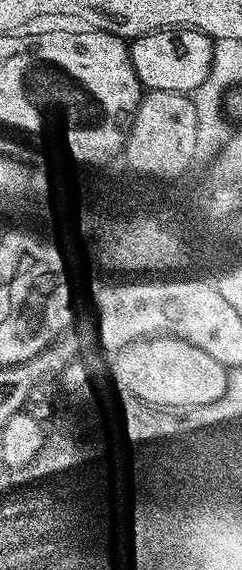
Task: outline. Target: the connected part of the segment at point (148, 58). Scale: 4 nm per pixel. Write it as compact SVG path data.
M199 28L155 30L131 39L132 63L145 91L161 90L191 95L211 71L213 39Z

